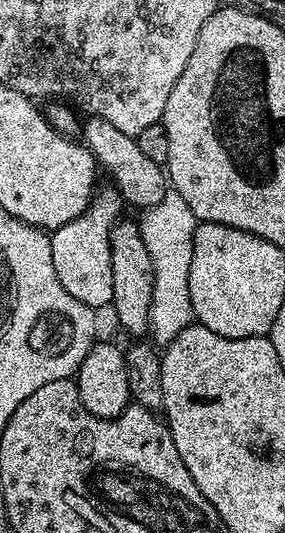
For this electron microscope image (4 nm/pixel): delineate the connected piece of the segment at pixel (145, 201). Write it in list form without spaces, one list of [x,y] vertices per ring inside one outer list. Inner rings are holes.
[[[88,116],[83,121],[84,137],[82,143],[92,157],[95,158],[97,165],[101,169],[108,171],[111,183],[120,191],[120,199],[125,205],[133,204],[139,210],[147,210],[158,206],[162,198],[168,191],[170,185],[166,179],[165,169],[158,162],[153,162],[151,158],[146,158],[142,154],[138,142],[134,136],[122,134],[122,130],[116,129],[111,122],[106,122],[106,118]]]

